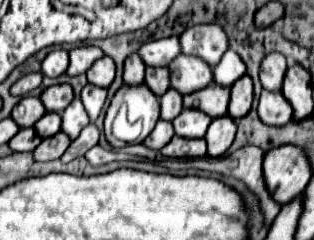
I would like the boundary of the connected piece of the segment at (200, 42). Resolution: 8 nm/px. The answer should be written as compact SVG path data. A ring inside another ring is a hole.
M199 24L191 26L181 34L183 54L203 58L211 68L221 60L229 48L229 38L219 24Z

